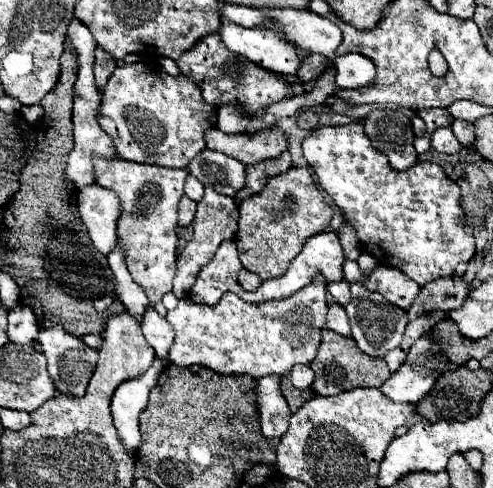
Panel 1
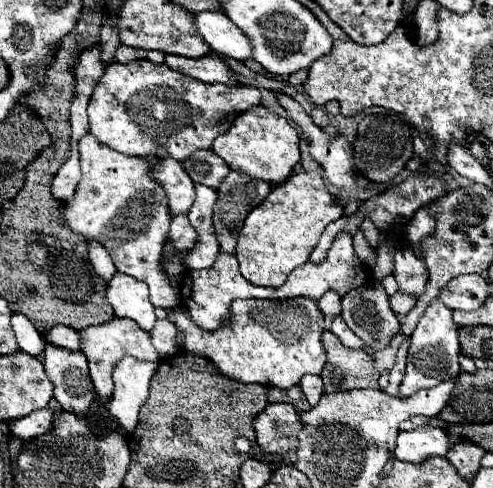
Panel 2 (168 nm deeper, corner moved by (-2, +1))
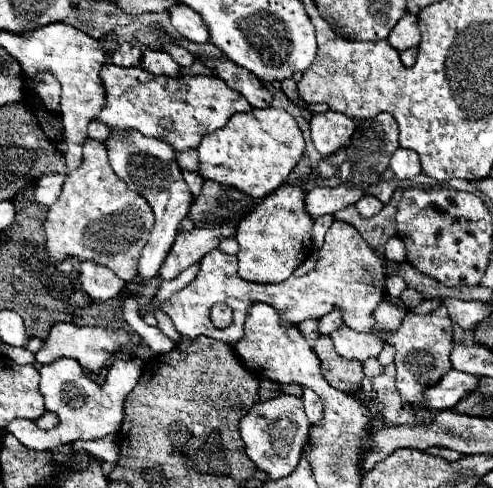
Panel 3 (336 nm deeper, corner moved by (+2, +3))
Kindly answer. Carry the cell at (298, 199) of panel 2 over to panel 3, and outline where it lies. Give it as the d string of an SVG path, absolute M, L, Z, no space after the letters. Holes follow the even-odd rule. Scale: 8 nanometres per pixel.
M282 185L268 197L264 197L252 213L248 213L236 231L240 245L238 275L252 283L280 283L286 281L294 269L312 255L312 217L304 207L304 191L300 187Z

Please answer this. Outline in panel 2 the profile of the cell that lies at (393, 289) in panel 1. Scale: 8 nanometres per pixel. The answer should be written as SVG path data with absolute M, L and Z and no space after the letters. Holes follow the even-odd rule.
M396 291L390 297L390 305L392 305L394 313L398 313L398 315L406 315L414 307L414 303L416 303L416 299L408 293L402 293L402 291Z

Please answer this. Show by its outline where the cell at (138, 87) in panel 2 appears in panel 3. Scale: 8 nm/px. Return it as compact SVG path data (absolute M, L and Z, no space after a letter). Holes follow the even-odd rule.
M104 65L100 75L106 87L106 107L98 119L104 121L110 131L136 129L146 137L164 139L176 151L196 149L204 135L224 127L234 113L252 109L244 95L230 89L218 77L164 77L146 73L140 67L118 65Z

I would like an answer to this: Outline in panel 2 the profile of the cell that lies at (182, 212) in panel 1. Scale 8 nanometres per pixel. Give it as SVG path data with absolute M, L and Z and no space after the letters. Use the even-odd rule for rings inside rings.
M176 215L176 217L172 219L170 239L172 239L172 243L174 243L174 247L176 247L178 251L188 251L188 249L192 249L192 245L196 243L198 235L196 235L196 231L192 229L190 221L186 219L186 215Z

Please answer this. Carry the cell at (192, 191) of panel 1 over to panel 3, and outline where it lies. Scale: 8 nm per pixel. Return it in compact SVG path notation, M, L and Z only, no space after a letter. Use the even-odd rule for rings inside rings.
M120 131L120 133L110 133L110 137L106 139L106 149L108 149L108 159L110 159L114 173L132 191L136 191L150 203L154 217L156 217L152 235L150 235L146 247L142 249L142 255L138 261L138 279L148 281L158 275L160 265L164 263L164 259L174 243L178 225L190 211L192 193L182 179L182 171L176 163L174 149L170 145L166 145L166 141L144 137L138 131Z

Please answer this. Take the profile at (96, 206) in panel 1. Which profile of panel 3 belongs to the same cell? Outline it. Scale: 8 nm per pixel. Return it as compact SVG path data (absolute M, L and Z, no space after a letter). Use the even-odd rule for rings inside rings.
M84 261L80 269L80 283L82 289L88 293L92 301L108 301L124 289L124 281L114 277L110 269L104 269L102 265L96 265L94 261Z

